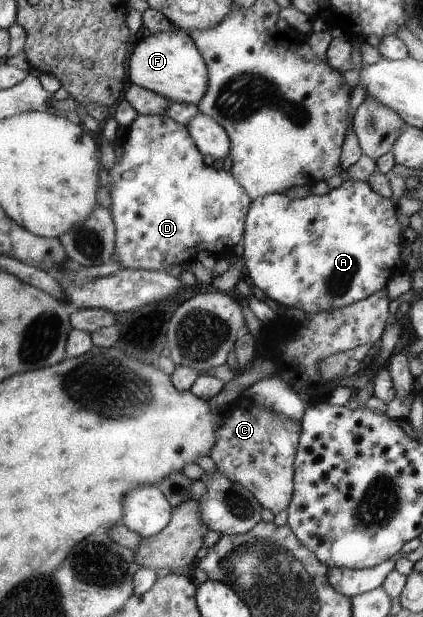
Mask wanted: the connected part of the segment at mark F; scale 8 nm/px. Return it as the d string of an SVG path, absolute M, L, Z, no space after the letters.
M174 27L171 32L151 34L137 44L129 58L129 80L169 101L197 105L208 91L209 70L189 31Z

